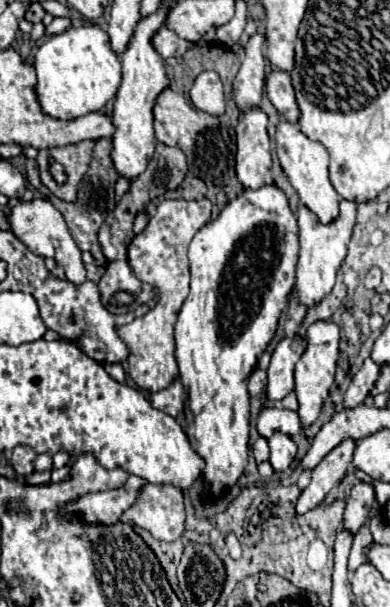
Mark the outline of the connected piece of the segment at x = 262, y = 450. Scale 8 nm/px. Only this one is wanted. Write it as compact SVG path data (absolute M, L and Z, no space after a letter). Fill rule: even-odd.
M258 438L258 440L254 442L254 458L256 458L258 464L260 464L260 462L266 462L266 460L270 458L270 450L268 450L266 438Z

